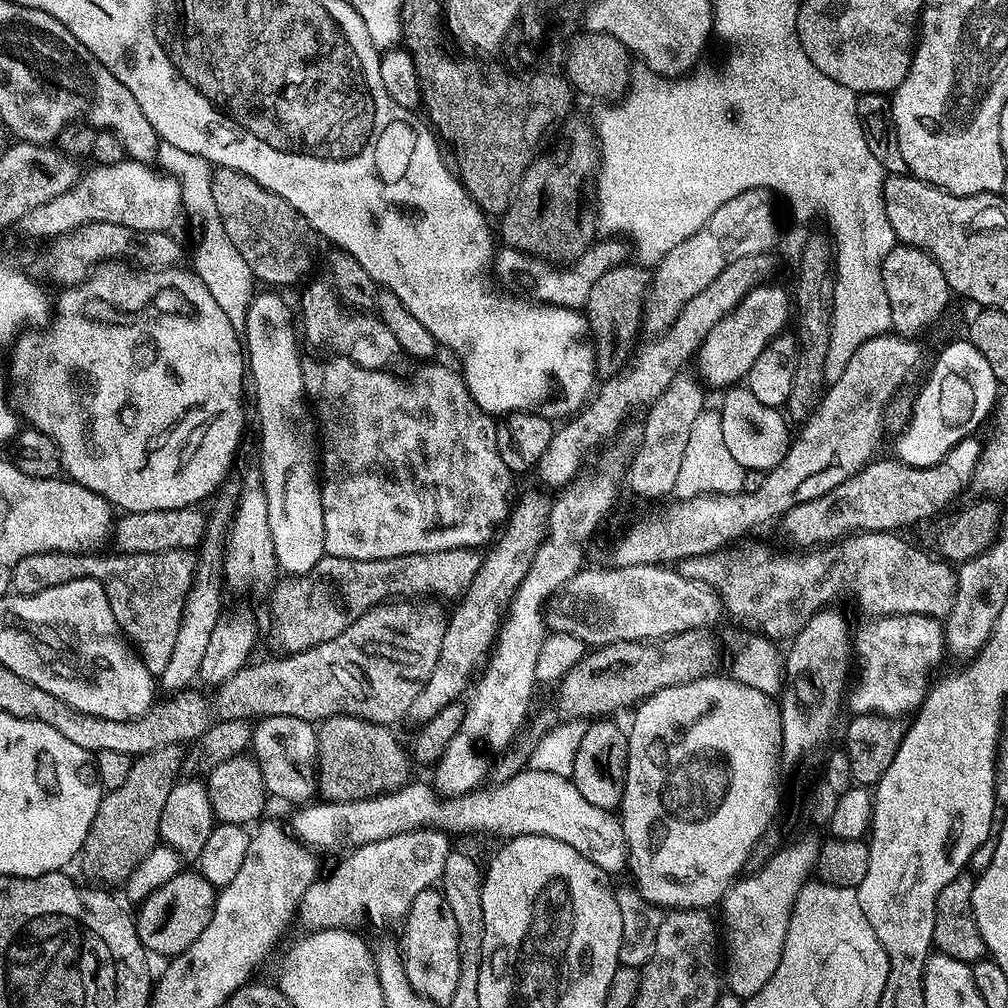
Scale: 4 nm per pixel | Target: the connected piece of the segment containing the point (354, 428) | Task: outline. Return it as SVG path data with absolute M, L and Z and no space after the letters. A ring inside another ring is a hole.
M308 358L303 361L305 394L314 409L314 416L318 421L318 440L322 445L320 493L324 511L324 551L327 555L355 560L377 560L455 548L477 549L480 544L487 542L488 535L492 531L495 533L507 521L510 515L510 503L508 504L510 473L506 462L502 462L502 454L498 454L497 421L476 405L459 371L452 369L451 372L450 369L436 363L425 363L421 367L424 369L413 378L412 384L406 384L389 371L379 372L360 368L351 358L344 358L344 360L309 360Z

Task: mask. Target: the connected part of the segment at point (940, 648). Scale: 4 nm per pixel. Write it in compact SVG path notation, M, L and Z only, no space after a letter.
M906 614L905 616L881 616L875 622L868 622L872 624L864 624L860 629L855 629L854 632L854 678L856 674L856 685L849 687L846 692L846 708L850 713L857 716L870 715L872 713L879 713L881 716L889 717L903 717L903 712L911 713L913 710L919 708L924 696L927 694L930 687L930 680L927 680L928 671L939 662L943 656L946 656L946 641L944 639L944 630L941 623L931 616L919 616L918 614Z

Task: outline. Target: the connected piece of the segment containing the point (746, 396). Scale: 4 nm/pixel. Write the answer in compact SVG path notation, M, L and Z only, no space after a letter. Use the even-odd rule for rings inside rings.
M728 386L723 389L724 397L720 400L718 411L722 422L722 442L726 450L730 450L730 458L738 462L746 470L758 470L768 472L782 458L786 458L790 435L788 436L789 421L780 408L771 408L758 398L747 386Z

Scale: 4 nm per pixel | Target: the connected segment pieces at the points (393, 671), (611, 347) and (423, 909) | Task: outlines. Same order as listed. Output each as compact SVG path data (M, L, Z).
M416 602L382 603L362 614L358 622L346 626L346 630L342 630L338 638L330 638L330 642L284 654L281 660L249 663L215 689L216 701L212 704L216 711L215 719L251 721L265 716L285 716L321 722L336 715L352 715L372 723L396 726L400 719L408 716L410 702L418 698L422 686L432 676L438 654L442 650L445 625L434 613L427 612L418 605Z
M625 262L606 270L606 274L594 282L586 305L586 315L596 346L596 368L601 377L616 375L628 363L637 347L636 335L642 331L645 299L652 282L653 273L636 262Z
M430 887L418 894L402 921L402 927L402 959L410 986L430 1003L447 1006L458 986L458 922L454 922L454 914L450 914L443 891Z

